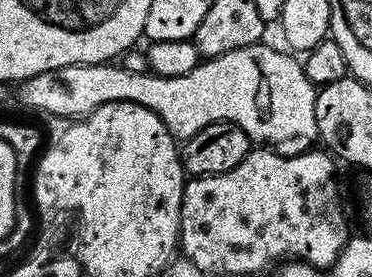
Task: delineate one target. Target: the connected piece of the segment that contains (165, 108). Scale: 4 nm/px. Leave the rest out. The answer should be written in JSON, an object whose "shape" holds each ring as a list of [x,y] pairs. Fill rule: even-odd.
{"shape":[[[262,44],[248,46],[247,48],[235,48],[235,52],[227,52],[218,58],[210,58],[208,60],[198,61],[195,68],[191,68],[191,72],[187,72],[183,76],[163,76],[152,72],[127,72],[118,68],[113,64],[104,62],[96,62],[90,66],[64,66],[58,70],[48,70],[47,72],[39,72],[39,76],[31,76],[20,83],[21,102],[25,106],[30,106],[33,110],[42,110],[45,114],[54,114],[55,117],[61,118],[57,120],[76,120],[91,111],[97,110],[103,104],[111,104],[112,102],[130,102],[131,104],[139,104],[143,108],[147,108],[151,112],[155,112],[155,116],[159,116],[159,120],[163,120],[166,128],[173,133],[173,137],[178,140],[184,140],[195,136],[195,132],[199,132],[203,128],[207,128],[207,124],[212,122],[234,122],[239,128],[243,128],[243,132],[247,132],[250,143],[264,144],[269,148],[281,148],[284,142],[305,142],[301,144],[309,144],[317,138],[317,121],[315,120],[315,100],[317,99],[318,87],[305,75],[305,67],[300,61],[297,62],[292,53],[284,54],[283,52],[275,52],[272,48],[267,48]]]}

